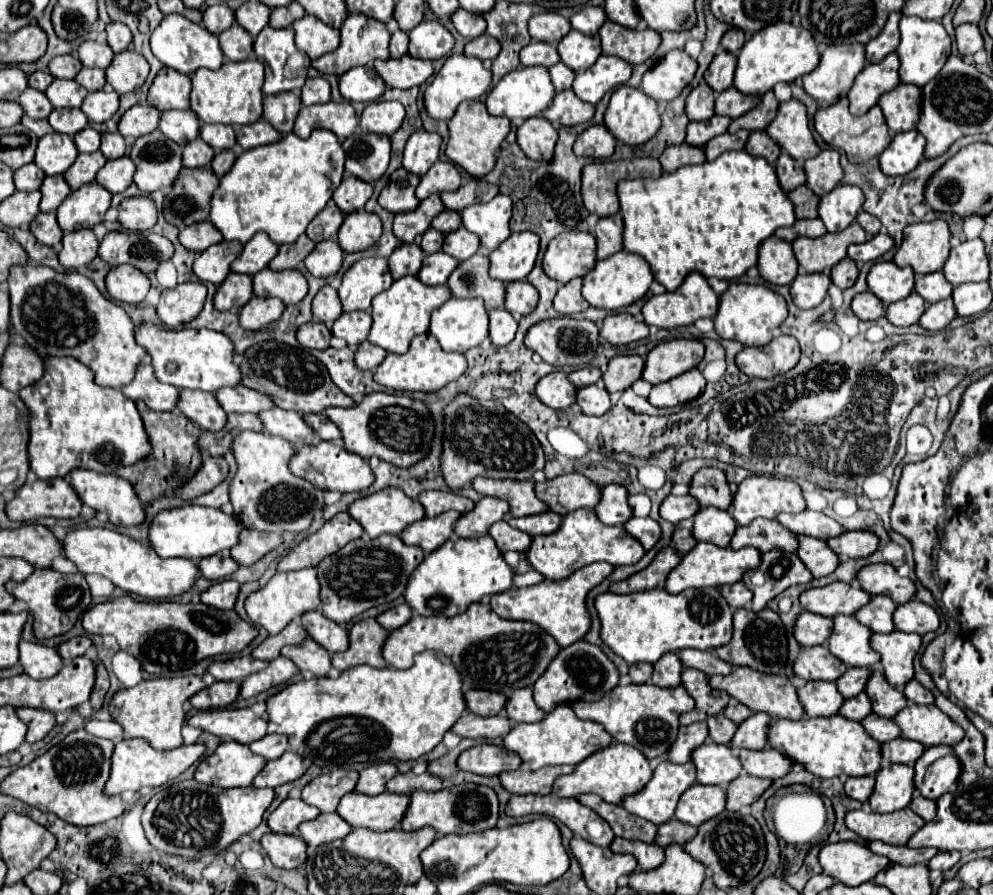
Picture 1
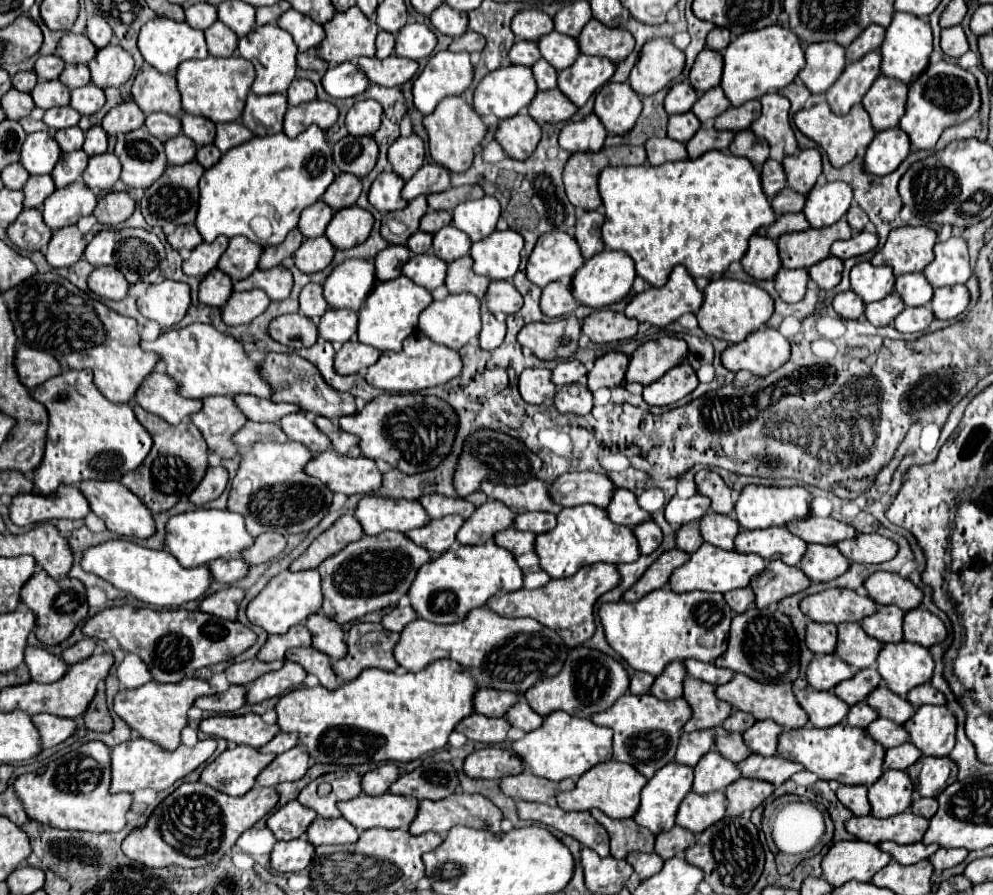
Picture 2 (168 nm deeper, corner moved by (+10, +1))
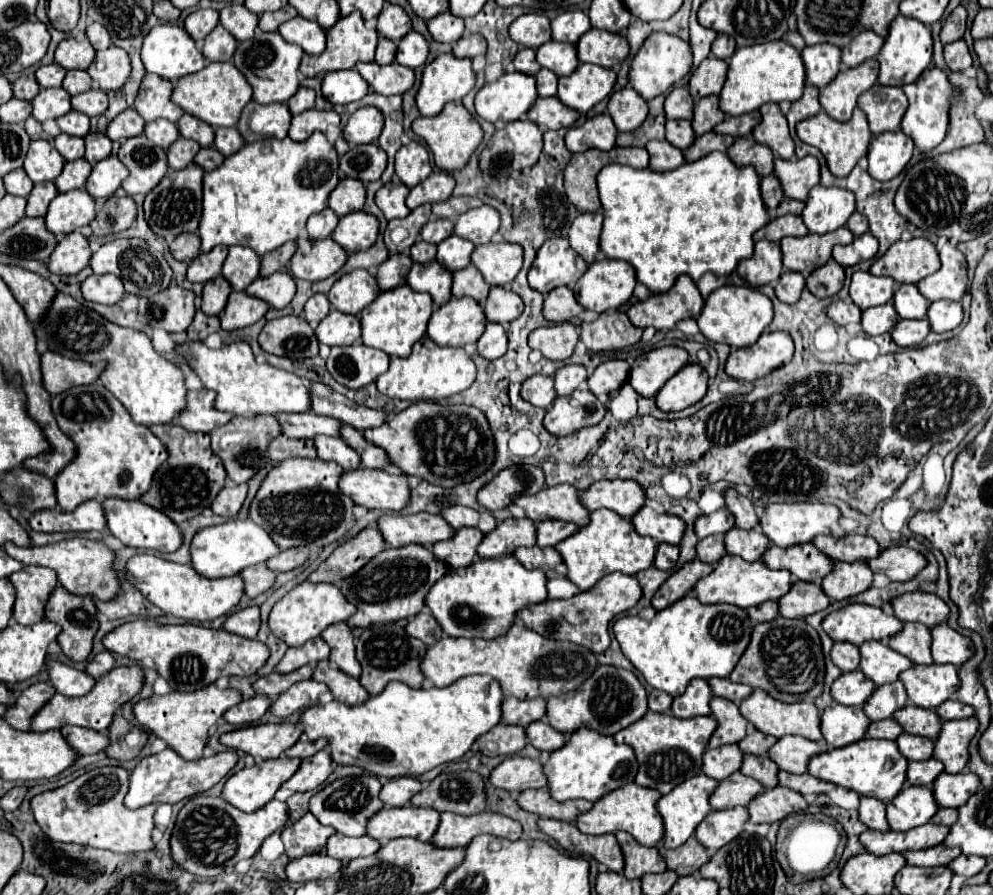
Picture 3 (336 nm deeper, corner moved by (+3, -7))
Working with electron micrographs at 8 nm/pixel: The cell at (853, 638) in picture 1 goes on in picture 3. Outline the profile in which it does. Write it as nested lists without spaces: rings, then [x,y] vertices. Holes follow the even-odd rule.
[[[865,643],[865,647],[859,647],[859,649],[861,649],[859,669],[869,679],[873,679],[873,683],[877,683],[877,687],[897,681],[905,669],[915,667],[915,663],[911,659],[893,651],[887,643],[885,645],[883,643]]]

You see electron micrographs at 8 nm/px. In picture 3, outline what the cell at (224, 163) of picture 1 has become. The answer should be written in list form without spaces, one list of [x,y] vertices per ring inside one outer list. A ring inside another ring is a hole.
[[[205,147],[205,149],[199,149],[199,153],[195,155],[195,163],[201,167],[201,169],[205,169],[205,171],[213,171],[213,169],[217,169],[221,163],[223,163],[223,155],[215,149],[215,147]]]

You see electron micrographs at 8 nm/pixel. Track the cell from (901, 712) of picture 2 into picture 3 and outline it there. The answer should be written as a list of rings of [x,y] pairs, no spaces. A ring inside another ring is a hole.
[[[915,705],[905,707],[905,711],[897,711],[897,715],[893,715],[895,721],[901,723],[905,733],[913,733],[913,735],[921,735],[927,737],[931,741],[935,741],[939,737],[941,731],[941,717],[937,715],[937,711],[933,709],[921,709]]]

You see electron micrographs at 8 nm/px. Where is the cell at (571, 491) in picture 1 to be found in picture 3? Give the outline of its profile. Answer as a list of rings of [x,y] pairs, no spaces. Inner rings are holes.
[[[603,479],[583,491],[581,501],[589,507],[589,511],[605,507],[631,519],[645,505],[645,489],[631,479]]]

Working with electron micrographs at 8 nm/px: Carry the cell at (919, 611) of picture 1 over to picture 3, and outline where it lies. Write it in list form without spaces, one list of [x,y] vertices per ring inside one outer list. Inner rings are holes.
[[[941,623],[941,627],[933,627],[933,659],[939,665],[951,663],[961,667],[965,661],[969,661],[975,653],[971,639],[951,629],[947,623]]]

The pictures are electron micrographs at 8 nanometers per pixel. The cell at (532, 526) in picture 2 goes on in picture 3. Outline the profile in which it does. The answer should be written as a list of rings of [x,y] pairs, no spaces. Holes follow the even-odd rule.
[[[543,521],[537,525],[537,545],[555,547],[557,543],[571,537],[577,531],[579,531],[579,525],[569,521]]]

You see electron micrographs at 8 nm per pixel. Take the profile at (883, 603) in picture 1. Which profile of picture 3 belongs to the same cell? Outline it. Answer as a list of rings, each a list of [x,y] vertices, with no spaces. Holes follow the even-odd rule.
[[[905,623],[897,639],[889,639],[889,645],[901,655],[913,659],[919,665],[933,665],[931,657],[931,629],[921,623]]]

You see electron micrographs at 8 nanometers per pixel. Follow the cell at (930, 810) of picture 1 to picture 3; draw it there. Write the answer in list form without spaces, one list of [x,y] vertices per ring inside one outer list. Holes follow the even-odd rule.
[[[941,809],[941,811],[937,811],[937,815],[931,821],[937,823],[937,825],[951,827],[957,821],[957,817],[959,817],[959,811],[957,809]]]

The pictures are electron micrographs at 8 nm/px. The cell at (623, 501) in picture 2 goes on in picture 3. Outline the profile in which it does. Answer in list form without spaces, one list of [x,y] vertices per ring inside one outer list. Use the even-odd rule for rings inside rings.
[[[643,507],[635,517],[631,517],[637,533],[641,535],[651,535],[657,543],[669,543],[669,545],[679,545],[685,533],[685,521],[679,519],[677,515],[659,515],[651,507]]]

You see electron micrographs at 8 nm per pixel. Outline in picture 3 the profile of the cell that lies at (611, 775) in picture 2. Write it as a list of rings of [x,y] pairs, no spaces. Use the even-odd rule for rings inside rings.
[[[631,783],[629,787],[623,787],[621,791],[613,791],[613,795],[605,795],[605,799],[601,799],[601,803],[593,805],[593,811],[581,813],[575,825],[585,835],[607,835],[607,833],[627,831],[645,847],[661,847],[663,819],[657,811],[659,799],[661,799],[659,791],[637,787],[635,783]]]

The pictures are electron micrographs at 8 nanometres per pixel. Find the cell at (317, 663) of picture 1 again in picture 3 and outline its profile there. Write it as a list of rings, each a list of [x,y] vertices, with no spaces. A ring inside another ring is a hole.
[[[329,661],[317,663],[313,679],[325,683],[331,689],[331,693],[335,695],[335,699],[341,701],[341,703],[361,705],[361,703],[365,703],[369,699],[369,693],[365,691],[365,687],[355,677],[349,677],[343,671],[333,669],[329,665]]]

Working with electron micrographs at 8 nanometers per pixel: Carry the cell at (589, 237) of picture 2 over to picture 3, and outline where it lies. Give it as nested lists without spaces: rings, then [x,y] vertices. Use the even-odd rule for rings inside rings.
[[[579,213],[569,227],[569,243],[571,247],[585,259],[585,263],[595,261],[595,253],[599,251],[599,233],[601,233],[603,213]]]

